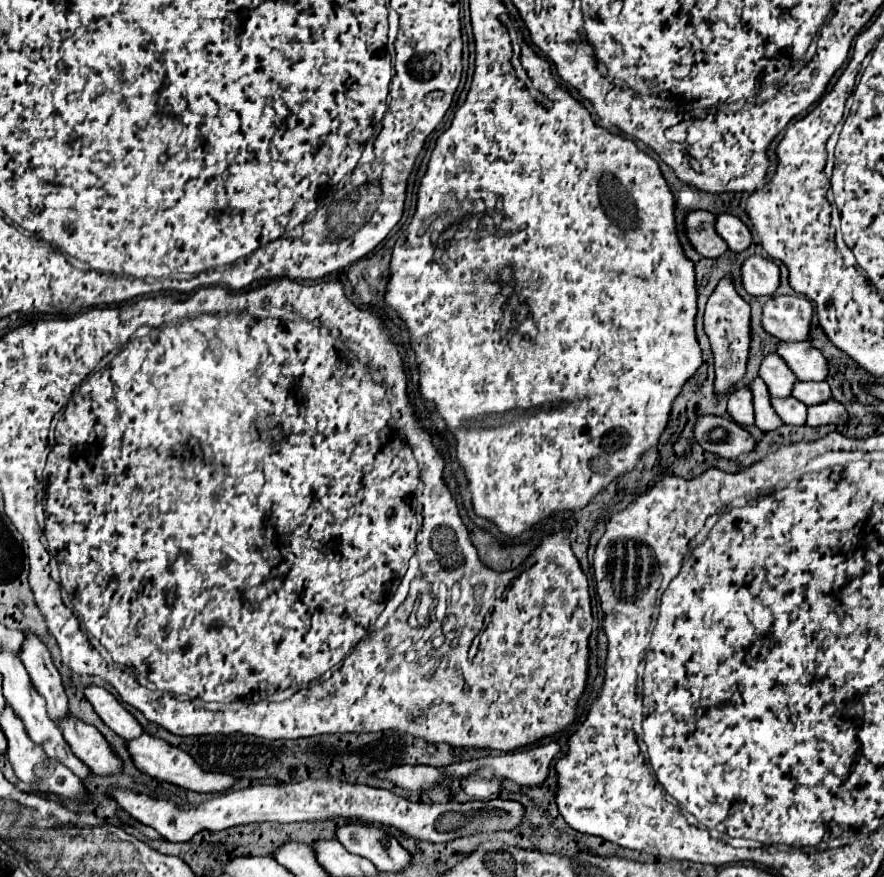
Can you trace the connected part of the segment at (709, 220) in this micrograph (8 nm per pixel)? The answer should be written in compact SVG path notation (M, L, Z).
M689 212L685 218L685 234L691 246L705 258L715 258L727 250L727 244L715 232L715 216L711 212Z

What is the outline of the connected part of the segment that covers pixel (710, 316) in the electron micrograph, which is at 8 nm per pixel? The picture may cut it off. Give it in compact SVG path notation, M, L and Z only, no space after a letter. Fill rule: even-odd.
M731 280L719 282L715 292L709 296L705 304L703 314L703 328L709 336L713 358L715 358L715 390L719 394L725 394L733 388L737 380L743 378L745 366L747 366L747 354L749 354L749 342L751 342L751 330L749 330L749 304L735 292L735 286Z

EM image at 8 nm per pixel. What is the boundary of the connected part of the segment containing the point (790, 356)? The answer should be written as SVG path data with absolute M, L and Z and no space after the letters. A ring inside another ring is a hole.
M781 342L777 344L777 354L785 360L797 380L815 380L821 382L827 378L827 362L823 354L805 342Z

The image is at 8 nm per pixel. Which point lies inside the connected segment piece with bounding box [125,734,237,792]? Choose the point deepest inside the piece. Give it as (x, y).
(152, 756)

